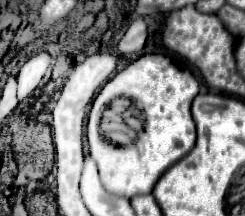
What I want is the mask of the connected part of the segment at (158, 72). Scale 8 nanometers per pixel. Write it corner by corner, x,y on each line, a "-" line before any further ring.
158,53
140,55
136,61
128,63
122,71
118,71
112,81
104,85
104,89
98,95
100,105
116,97
128,97
144,113
144,131
134,143
124,147
112,145
112,141
104,139
104,135
100,133
100,125
88,125
86,133
90,155
98,163
102,185
110,193
124,195
128,199
134,195
152,193
162,173
176,161
180,161
194,147
196,127
190,115
190,103
198,95
198,89
200,85
188,69
176,67
170,57

